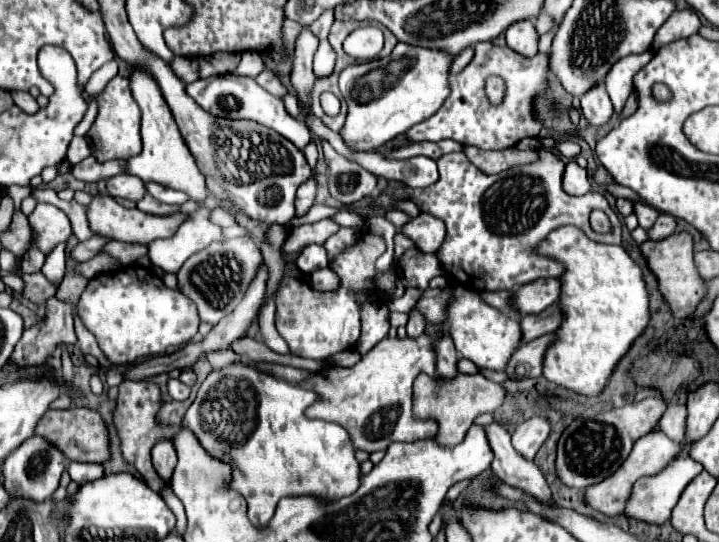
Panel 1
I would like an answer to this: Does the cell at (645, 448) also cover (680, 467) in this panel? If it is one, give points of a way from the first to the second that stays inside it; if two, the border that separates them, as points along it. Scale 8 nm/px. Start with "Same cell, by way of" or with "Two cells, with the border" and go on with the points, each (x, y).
Two cells, with the border (622, 515), (629, 496), (632, 494), (633, 484), (641, 478), (658, 474), (677, 457)

